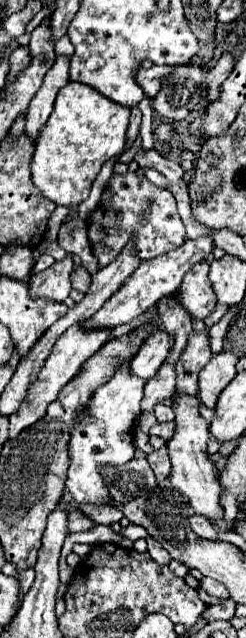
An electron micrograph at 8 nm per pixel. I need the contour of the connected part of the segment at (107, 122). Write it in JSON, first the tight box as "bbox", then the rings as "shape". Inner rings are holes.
{"bbox":[30,81,128,207],"shape":[[[70,81],[66,87],[62,87],[54,101],[52,115],[34,139],[36,151],[32,155],[30,171],[40,195],[66,207],[76,207],[86,201],[102,165],[110,157],[122,153],[128,121],[128,109],[114,105],[114,101],[106,101],[106,97],[88,85]]]}

